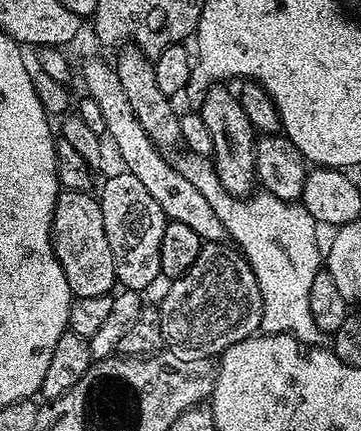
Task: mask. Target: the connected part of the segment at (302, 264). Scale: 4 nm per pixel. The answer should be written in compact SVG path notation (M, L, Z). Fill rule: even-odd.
M184 152L180 159L175 159L174 165L178 172L182 172L182 176L186 176L186 180L190 180L190 184L194 184L194 188L198 188L198 192L202 192L202 196L206 196L218 220L222 220L228 238L252 265L264 301L260 330L265 334L292 334L307 346L331 347L333 335L323 334L314 324L314 316L310 316L310 288L314 284L314 276L322 269L322 246L320 250L320 238L316 235L318 223L312 219L310 212L306 212L303 204L283 202L273 194L253 192L247 196L237 196L226 192L218 180L215 165L203 154Z

